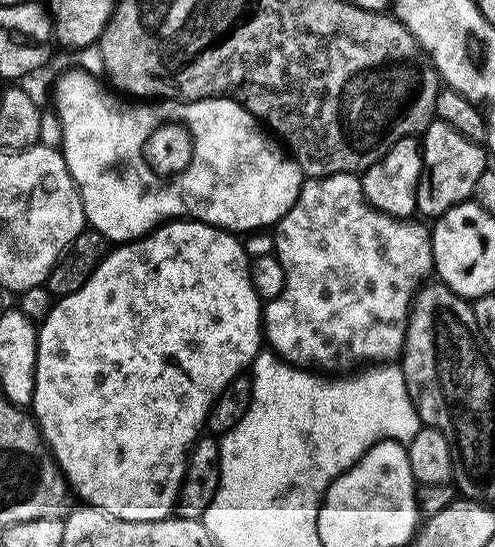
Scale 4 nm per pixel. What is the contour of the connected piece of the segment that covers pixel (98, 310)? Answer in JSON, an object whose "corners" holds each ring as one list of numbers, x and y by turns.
{"corners":[[168,220,162,223,154,232,148,233,142,238,136,238,135,241,126,244,116,245,108,253,107,257,104,258,102,264,88,276,87,283,81,289,58,299,38,327,39,343,37,344,37,360,35,361,35,391,33,392,31,406,33,407,33,417,39,427,39,433,43,435,43,440,47,444,47,449,51,451,51,456,54,458,55,463,63,471,63,477,66,478,67,485,73,491,74,497,76,494,77,497,83,498,79,500,82,500,86,505,96,506,113,516,117,516,121,520,129,520,130,522,162,522,164,518,172,517,179,500,179,485,183,482,183,471,187,464,189,451,196,445,197,439,204,429,207,414,211,411,211,405,215,403,217,396,221,396,221,392,234,378,240,377,246,371,243,370,246,366,248,369,254,363,261,347,264,345,265,331,261,325,263,311,264,307,261,305,261,299,257,296,257,292,251,283,249,255,244,250,242,241,234,233,218,226,208,226,205,222,194,220]]}

